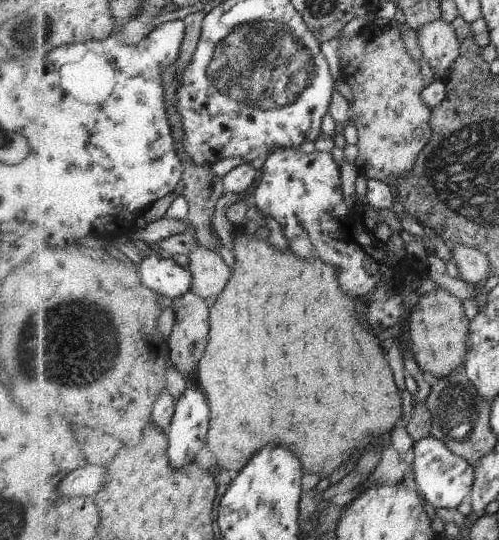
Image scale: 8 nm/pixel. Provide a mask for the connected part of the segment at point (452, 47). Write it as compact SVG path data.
M442 19L422 26L417 31L418 44L427 64L441 80L453 62L459 58L459 42L453 27Z

